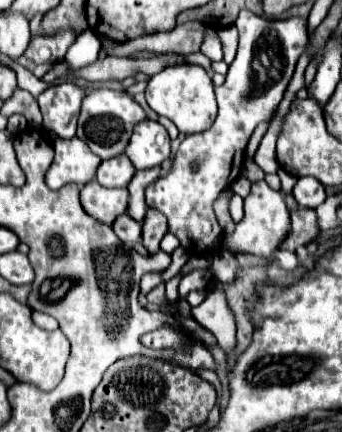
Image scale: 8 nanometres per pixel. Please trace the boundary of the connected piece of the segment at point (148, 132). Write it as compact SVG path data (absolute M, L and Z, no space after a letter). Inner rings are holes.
M153 120L139 122L133 130L125 154L137 170L149 170L159 166L171 156L171 140L167 130Z

